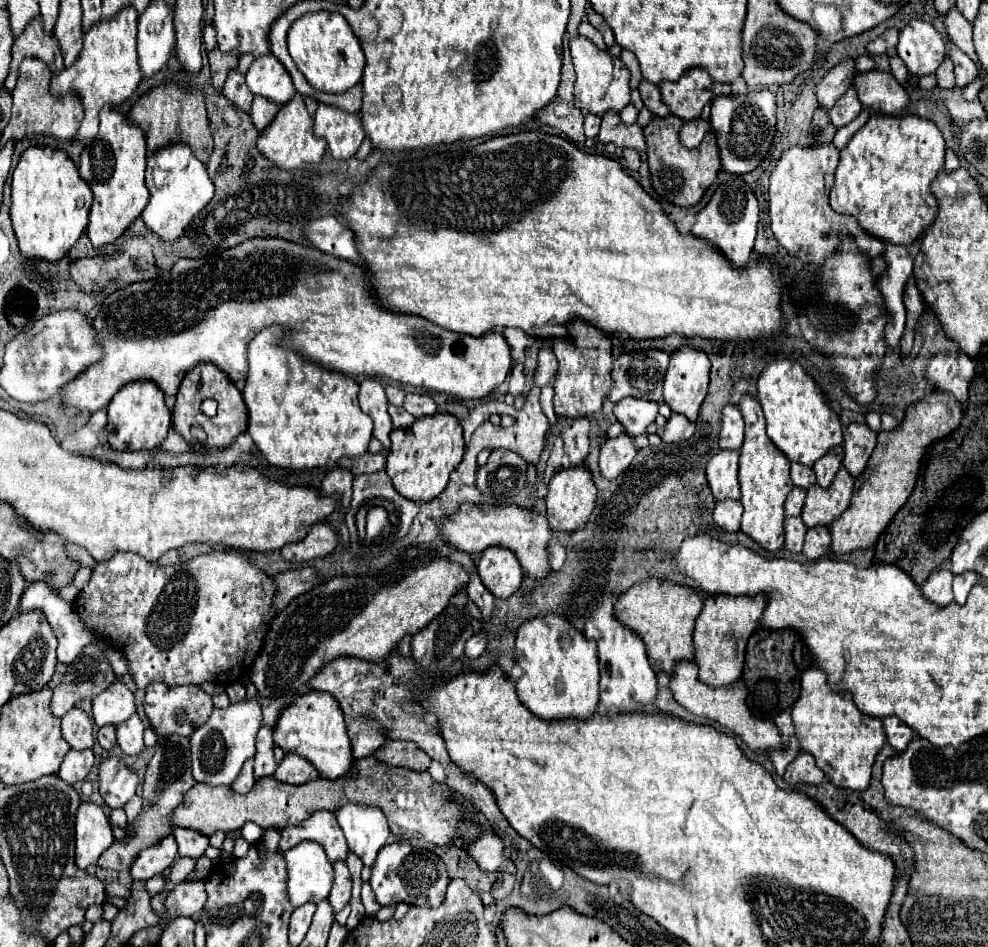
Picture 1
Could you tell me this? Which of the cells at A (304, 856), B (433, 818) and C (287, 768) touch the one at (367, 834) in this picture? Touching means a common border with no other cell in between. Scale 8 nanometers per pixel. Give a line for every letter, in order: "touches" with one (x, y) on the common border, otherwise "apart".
A: apart
B: touches (370, 805)
C: apart

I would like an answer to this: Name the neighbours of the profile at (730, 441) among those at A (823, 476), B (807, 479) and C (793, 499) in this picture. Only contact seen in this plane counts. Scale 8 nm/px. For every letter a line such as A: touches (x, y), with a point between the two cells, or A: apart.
A: apart
B: apart
C: apart

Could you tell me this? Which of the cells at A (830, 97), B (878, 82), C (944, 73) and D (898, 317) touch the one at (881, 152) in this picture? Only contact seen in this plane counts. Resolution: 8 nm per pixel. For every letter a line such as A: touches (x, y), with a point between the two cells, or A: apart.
A: apart
B: touches (888, 113)
C: apart
D: touches (901, 244)

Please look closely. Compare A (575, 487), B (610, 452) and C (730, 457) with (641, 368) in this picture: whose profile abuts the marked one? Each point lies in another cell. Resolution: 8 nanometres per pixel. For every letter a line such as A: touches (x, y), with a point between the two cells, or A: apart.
A: apart
B: apart
C: apart

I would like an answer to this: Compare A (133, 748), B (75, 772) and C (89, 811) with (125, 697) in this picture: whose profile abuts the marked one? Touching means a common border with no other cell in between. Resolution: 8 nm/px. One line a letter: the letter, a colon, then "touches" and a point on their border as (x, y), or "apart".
A: touches (125, 719)
B: apart
C: apart

